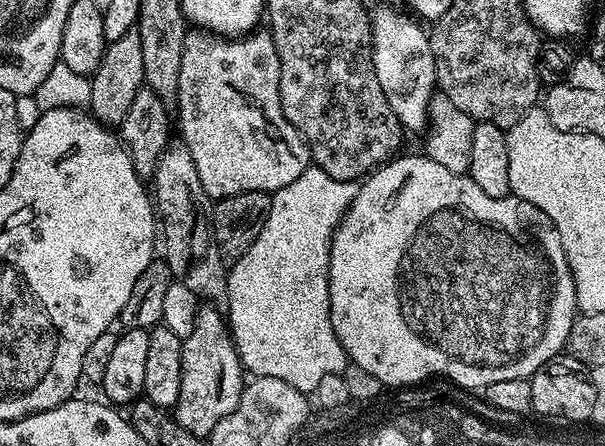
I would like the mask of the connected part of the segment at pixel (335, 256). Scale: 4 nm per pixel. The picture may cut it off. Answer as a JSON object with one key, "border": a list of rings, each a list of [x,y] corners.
{"border":[[[427,155],[419,156],[397,156],[379,166],[363,182],[365,185],[361,184],[357,188],[352,206],[345,211],[344,218],[332,236],[328,264],[328,298],[334,335],[338,335],[342,347],[347,351],[349,362],[362,367],[362,371],[370,371],[370,375],[374,375],[374,379],[378,379],[384,387],[416,387],[436,378],[447,379],[453,385],[464,389],[466,387],[482,391],[490,383],[498,383],[502,379],[531,378],[532,374],[538,371],[538,367],[545,365],[567,346],[572,322],[578,316],[574,279],[560,236],[552,226],[551,219],[538,207],[515,195],[486,195],[486,191],[481,191],[478,183],[474,183],[471,177],[446,171],[446,167],[434,163]]]}

